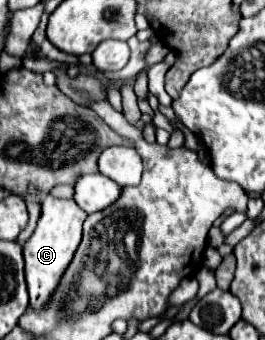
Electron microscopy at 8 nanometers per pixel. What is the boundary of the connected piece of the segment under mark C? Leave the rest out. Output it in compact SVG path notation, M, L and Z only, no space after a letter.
M47 194L41 200L41 216L37 220L37 228L33 236L23 246L23 258L25 258L25 278L29 288L29 304L33 308L41 308L49 302L53 290L59 284L59 278L63 276L65 268L69 266L79 242L81 242L81 230L87 214L77 206L75 200L55 198Z

